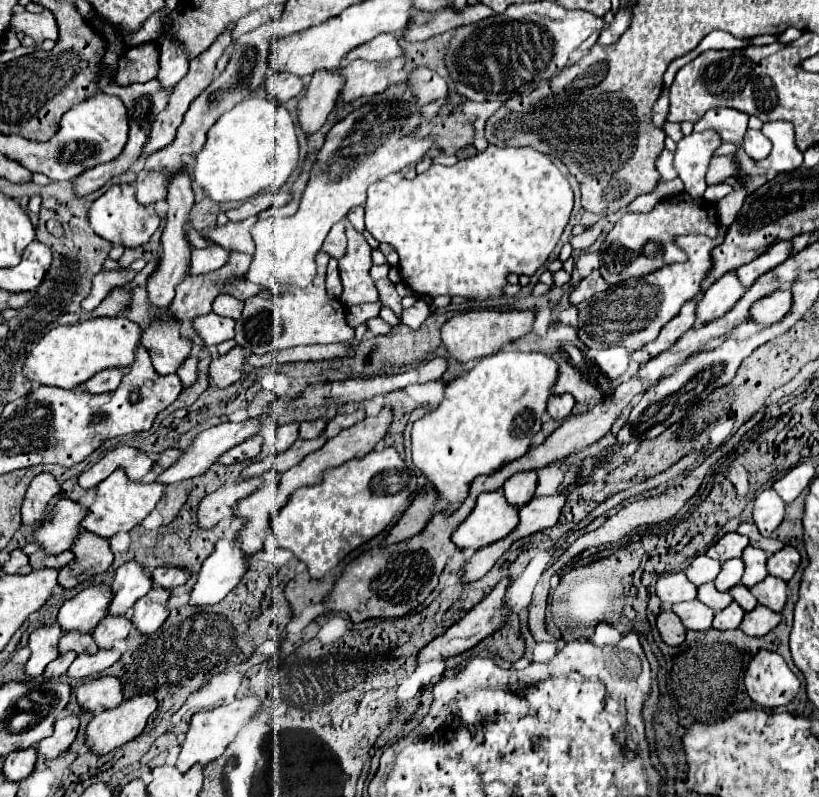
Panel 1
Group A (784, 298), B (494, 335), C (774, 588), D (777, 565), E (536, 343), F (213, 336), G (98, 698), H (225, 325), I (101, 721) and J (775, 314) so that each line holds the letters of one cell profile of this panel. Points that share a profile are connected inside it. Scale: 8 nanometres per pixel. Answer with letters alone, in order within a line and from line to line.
A J
B
C
D
E
F H
G
I

